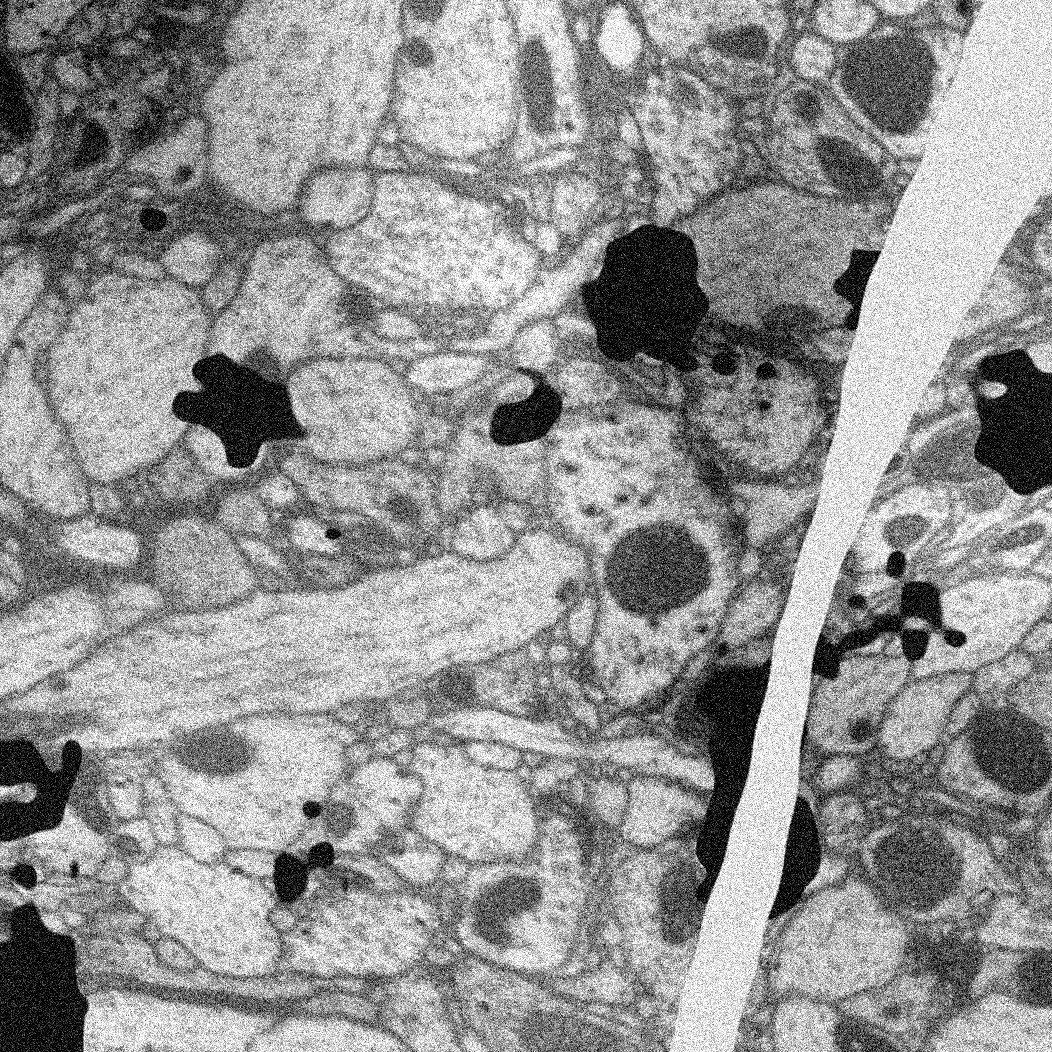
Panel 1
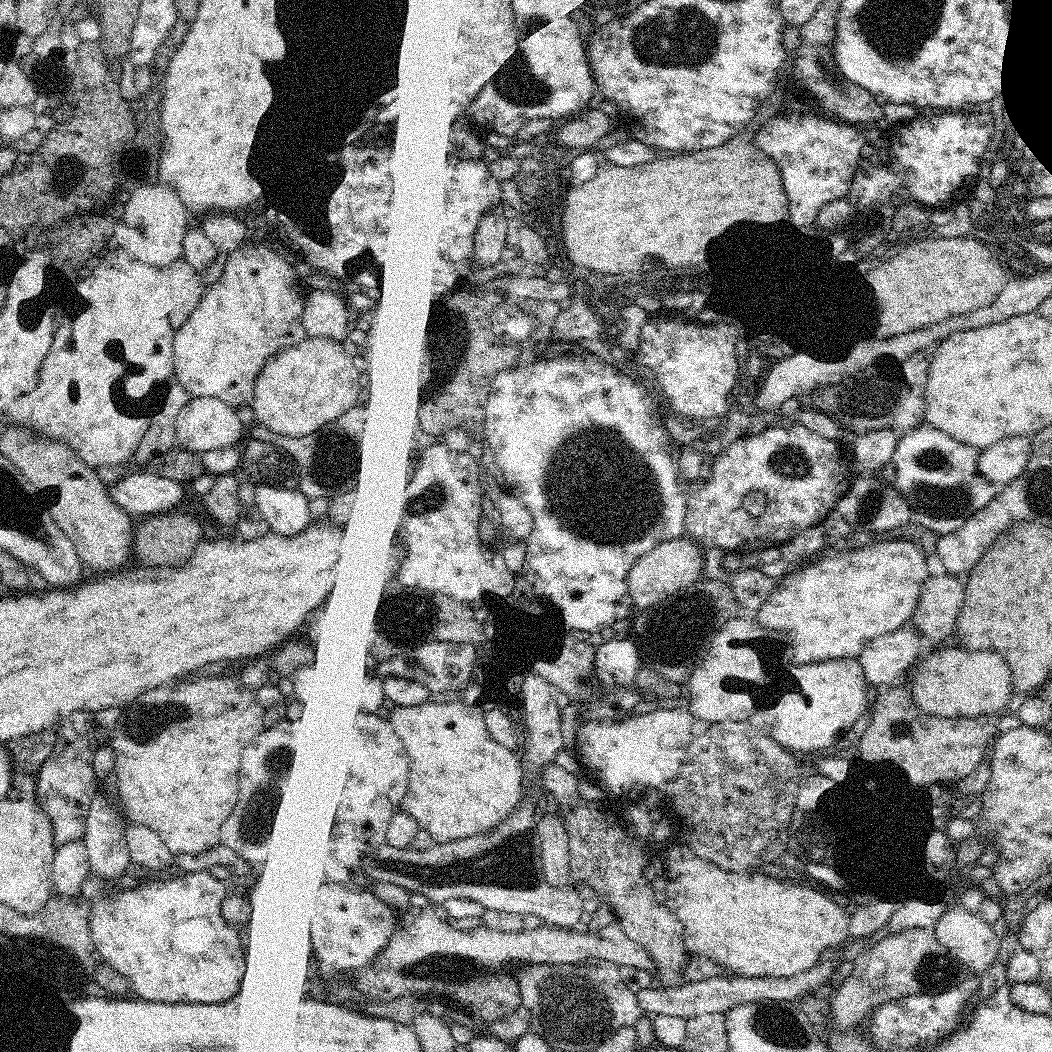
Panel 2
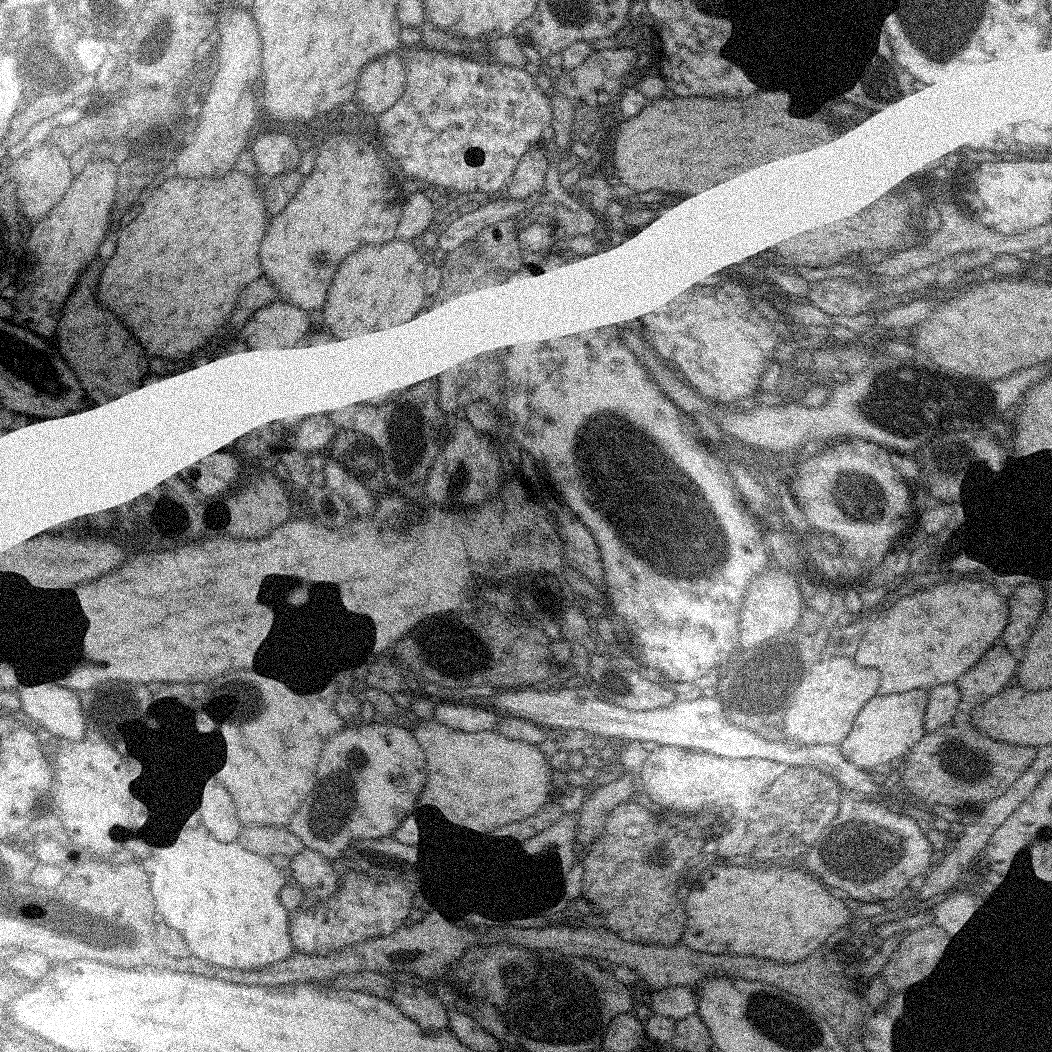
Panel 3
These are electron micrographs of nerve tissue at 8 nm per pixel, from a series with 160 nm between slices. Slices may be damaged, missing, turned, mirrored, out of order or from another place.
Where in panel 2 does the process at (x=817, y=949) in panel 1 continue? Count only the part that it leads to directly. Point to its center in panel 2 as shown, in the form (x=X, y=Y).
(x=754, y=925)

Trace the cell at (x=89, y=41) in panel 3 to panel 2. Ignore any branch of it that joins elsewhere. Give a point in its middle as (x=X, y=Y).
(x=15, y=123)

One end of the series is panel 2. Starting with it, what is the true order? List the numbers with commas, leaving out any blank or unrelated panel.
2, 3, 1

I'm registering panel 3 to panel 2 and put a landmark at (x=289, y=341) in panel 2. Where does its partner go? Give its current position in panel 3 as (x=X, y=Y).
(x=374, y=256)

